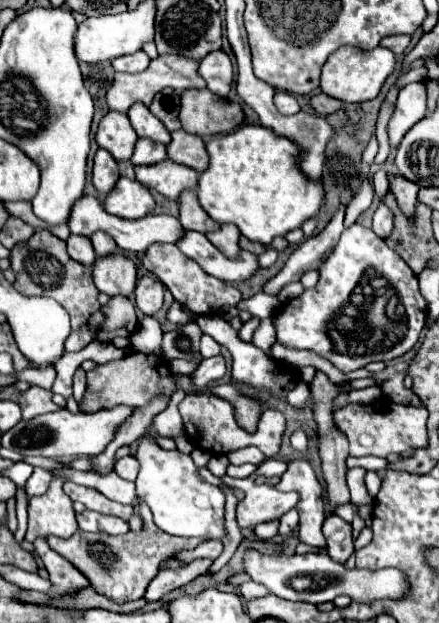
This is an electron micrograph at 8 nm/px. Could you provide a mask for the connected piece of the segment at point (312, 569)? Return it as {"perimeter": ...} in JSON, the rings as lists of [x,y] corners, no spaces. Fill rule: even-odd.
{"perimeter":[[[249,550],[245,554],[243,566],[247,574],[263,584],[269,592],[273,592],[279,598],[291,600],[291,602],[309,602],[309,604],[323,604],[333,602],[337,596],[345,594],[355,602],[375,602],[375,600],[403,600],[409,594],[409,578],[405,572],[397,568],[381,568],[381,570],[365,570],[365,568],[345,568],[345,564],[335,562],[329,558],[329,554],[261,554],[257,550]],[[295,576],[309,576],[309,588],[307,590],[295,590],[291,580]]]}

